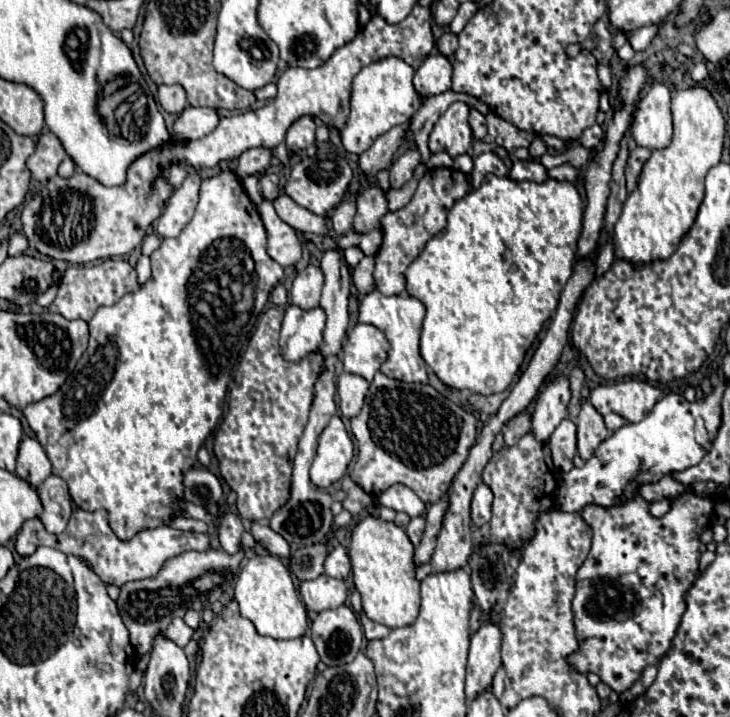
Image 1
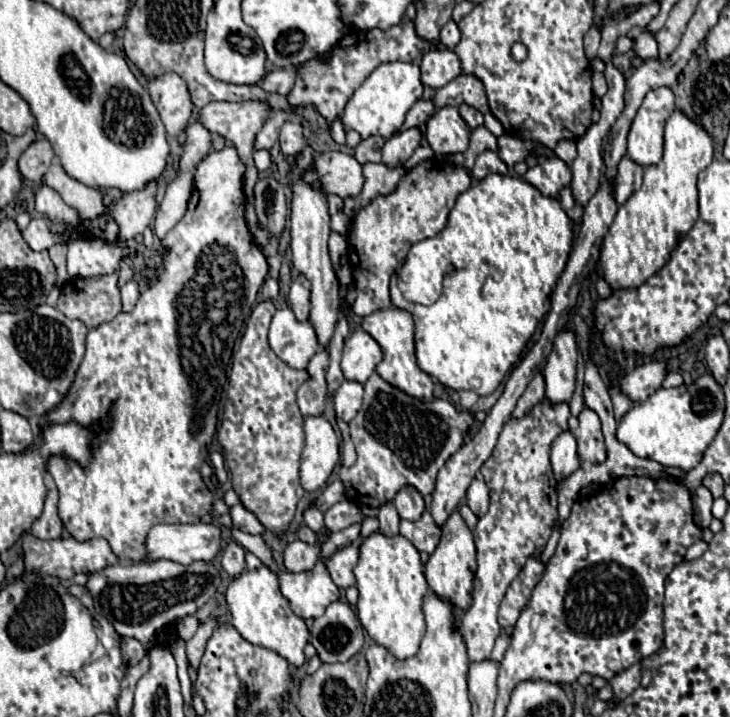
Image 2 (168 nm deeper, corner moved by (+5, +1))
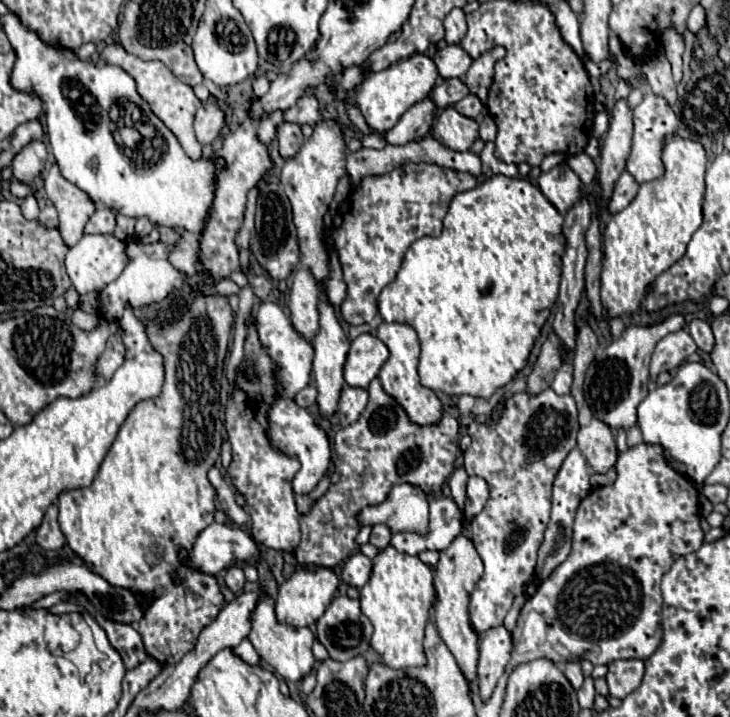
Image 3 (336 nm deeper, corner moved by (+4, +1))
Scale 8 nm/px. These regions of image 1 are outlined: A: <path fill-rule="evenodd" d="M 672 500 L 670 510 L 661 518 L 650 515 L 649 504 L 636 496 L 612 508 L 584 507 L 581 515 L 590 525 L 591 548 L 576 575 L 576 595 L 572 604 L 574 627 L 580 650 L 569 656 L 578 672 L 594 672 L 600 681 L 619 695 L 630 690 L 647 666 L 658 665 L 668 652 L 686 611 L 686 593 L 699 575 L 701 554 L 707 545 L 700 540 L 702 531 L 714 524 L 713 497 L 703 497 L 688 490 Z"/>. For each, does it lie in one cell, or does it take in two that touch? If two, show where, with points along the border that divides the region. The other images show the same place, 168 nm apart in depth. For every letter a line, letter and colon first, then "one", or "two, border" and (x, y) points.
A: one

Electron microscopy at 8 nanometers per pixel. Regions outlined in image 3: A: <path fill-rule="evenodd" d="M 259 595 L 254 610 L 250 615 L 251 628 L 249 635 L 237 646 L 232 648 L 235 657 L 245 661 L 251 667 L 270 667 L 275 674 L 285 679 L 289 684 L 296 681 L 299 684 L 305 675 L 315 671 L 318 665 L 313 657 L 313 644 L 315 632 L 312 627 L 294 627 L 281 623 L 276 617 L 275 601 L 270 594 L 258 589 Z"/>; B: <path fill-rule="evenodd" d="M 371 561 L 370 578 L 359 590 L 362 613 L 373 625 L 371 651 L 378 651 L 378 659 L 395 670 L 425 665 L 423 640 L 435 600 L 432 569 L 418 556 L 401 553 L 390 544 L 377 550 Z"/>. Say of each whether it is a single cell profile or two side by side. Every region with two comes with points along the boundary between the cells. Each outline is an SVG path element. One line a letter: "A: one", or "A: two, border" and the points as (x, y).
A: two, border (247, 637), (256, 651), (264, 664)
B: one

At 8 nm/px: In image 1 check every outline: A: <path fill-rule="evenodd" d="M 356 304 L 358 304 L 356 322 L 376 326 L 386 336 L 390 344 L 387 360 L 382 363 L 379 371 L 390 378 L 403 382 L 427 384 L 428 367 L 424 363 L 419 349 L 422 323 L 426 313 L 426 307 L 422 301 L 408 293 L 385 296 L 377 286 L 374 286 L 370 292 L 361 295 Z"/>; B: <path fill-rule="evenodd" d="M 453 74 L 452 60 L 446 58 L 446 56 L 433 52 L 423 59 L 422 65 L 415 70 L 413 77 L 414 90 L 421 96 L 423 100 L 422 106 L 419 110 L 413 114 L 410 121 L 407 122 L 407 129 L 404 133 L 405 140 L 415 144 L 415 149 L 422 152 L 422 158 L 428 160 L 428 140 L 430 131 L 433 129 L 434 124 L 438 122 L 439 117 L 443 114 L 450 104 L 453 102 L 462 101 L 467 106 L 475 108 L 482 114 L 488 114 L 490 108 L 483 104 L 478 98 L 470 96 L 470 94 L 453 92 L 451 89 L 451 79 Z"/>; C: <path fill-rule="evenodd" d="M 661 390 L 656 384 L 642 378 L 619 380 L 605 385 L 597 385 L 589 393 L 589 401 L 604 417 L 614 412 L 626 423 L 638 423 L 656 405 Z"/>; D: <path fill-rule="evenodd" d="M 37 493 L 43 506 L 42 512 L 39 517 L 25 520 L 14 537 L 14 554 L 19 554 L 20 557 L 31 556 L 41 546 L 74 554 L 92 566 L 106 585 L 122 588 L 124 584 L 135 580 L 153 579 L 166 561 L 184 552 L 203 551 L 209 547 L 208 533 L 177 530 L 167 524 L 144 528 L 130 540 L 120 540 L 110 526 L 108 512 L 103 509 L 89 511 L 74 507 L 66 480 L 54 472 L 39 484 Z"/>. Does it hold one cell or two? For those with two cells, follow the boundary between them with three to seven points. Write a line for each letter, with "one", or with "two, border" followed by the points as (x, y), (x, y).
A: one
B: two, border (450, 89), (435, 95), (429, 95), (423, 100)
C: one
D: two, border (74, 507), (70, 512), (67, 524), (61, 532), (52, 533), (48, 531), (39, 517)

